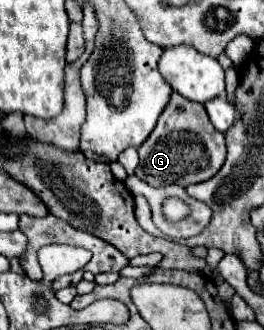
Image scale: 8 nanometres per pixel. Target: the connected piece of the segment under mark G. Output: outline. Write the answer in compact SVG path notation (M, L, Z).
M172 93L172 99L160 115L152 135L140 145L140 165L136 169L136 177L152 187L166 187L172 183L186 187L214 177L224 165L224 159L224 135L212 127L204 105Z

